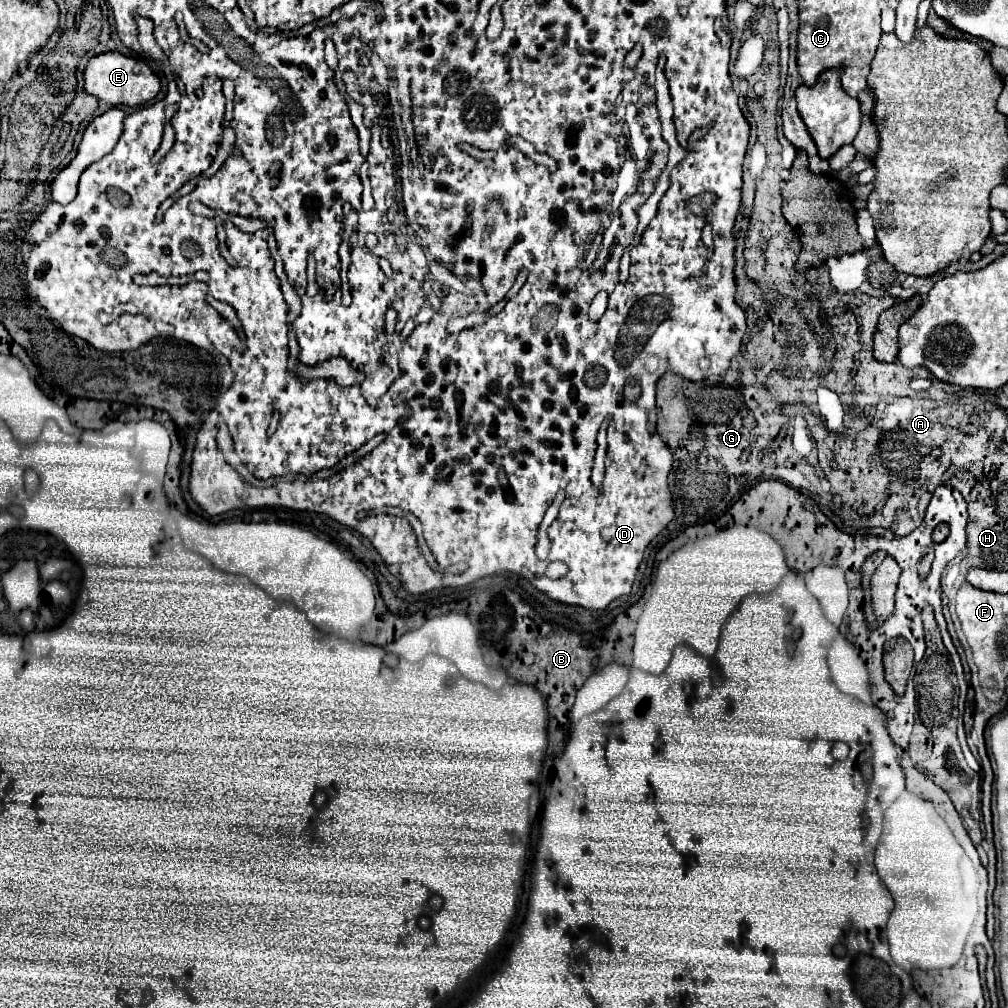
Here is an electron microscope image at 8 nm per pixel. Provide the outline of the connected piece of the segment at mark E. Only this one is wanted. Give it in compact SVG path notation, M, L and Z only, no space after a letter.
M103 52L93 56L87 62L83 80L85 80L85 92L109 106L141 106L153 100L161 88L157 74L143 60L129 58L119 52Z

